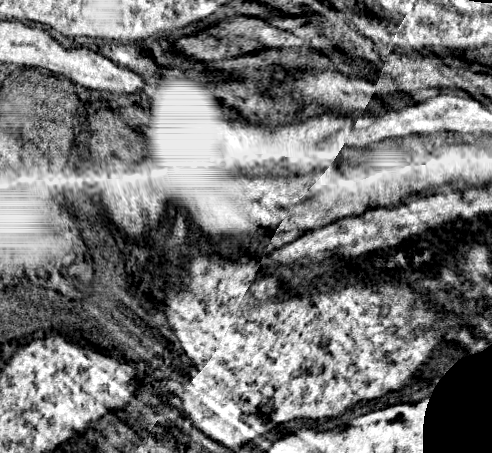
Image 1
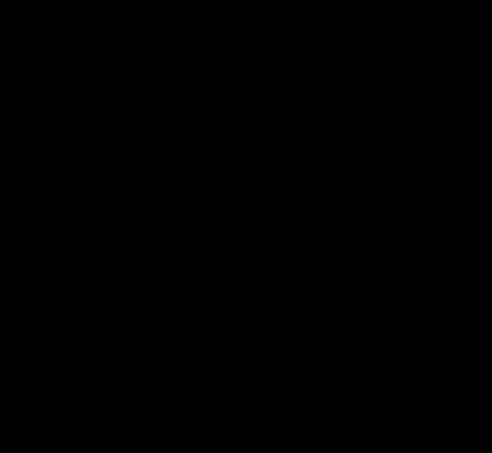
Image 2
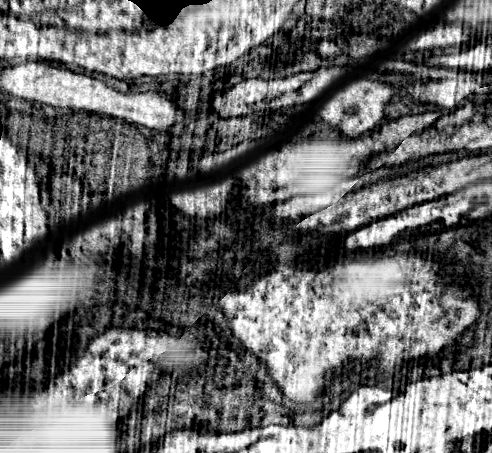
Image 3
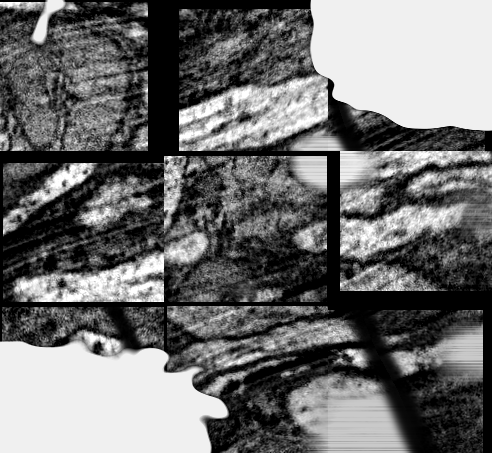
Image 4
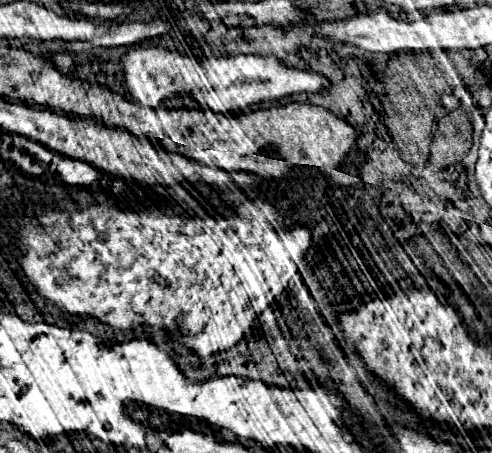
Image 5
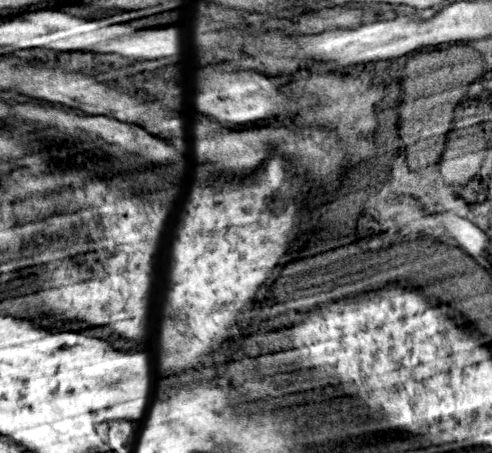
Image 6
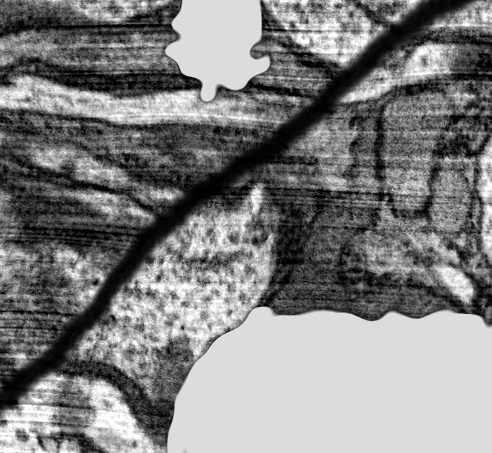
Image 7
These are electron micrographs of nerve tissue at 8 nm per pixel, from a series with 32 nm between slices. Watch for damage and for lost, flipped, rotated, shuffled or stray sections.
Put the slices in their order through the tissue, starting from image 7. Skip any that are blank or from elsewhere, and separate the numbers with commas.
7, 6, 1, 5, 3, 4

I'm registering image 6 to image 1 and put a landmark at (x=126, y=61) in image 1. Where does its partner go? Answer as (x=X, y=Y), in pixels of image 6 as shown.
(x=339, y=23)

